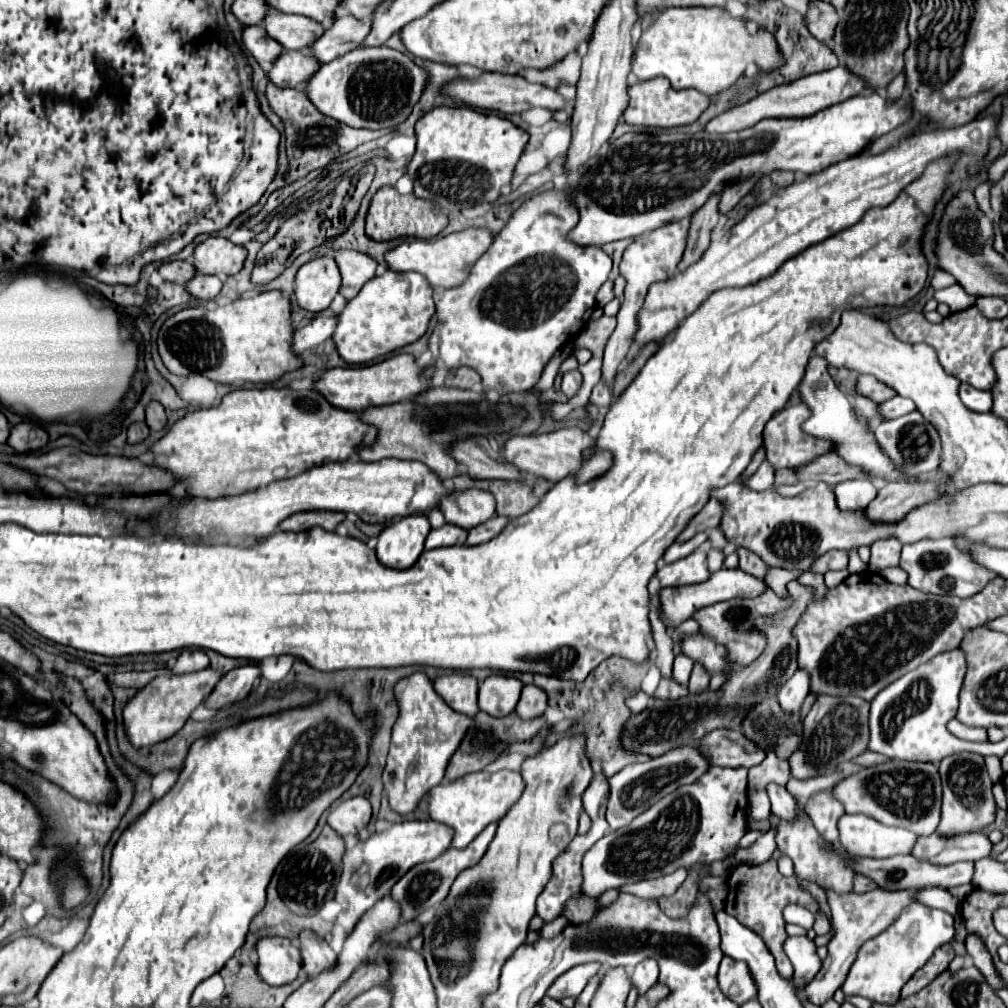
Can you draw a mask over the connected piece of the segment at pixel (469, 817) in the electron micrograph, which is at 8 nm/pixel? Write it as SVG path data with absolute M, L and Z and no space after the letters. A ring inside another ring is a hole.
M498 770L498 772L476 772L466 774L454 782L442 782L440 786L432 788L428 794L430 804L430 818L454 828L454 848L466 848L490 822L498 822L512 804L520 798L524 790L524 780L520 778L518 770Z

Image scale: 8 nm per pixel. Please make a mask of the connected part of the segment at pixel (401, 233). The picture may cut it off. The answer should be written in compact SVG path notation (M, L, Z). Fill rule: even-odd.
M384 186L374 194L366 216L366 234L376 242L388 242L396 238L430 240L438 236L446 226L448 226L448 216L440 210L436 202L414 198L414 194L402 196L396 188L390 188L390 186Z

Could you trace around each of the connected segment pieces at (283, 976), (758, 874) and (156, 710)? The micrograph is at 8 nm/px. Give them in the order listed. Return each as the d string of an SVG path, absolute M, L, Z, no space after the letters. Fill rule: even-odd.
M280 936L260 938L256 942L258 976L270 986L284 986L296 980L300 972L300 950Z
M768 860L764 864L758 866L748 866L748 864L738 864L730 876L728 876L728 900L724 910L730 912L738 922L742 922L746 928L754 930L758 936L762 936L762 940L766 942L768 950L772 952L772 956L776 958L776 968L780 972L780 976L784 976L786 980L792 980L792 964L788 960L788 956L784 954L784 940L788 938L784 926L784 916L782 910L788 904L798 904L810 912L818 912L818 902L804 892L798 886L798 878L796 876L782 876L778 872L776 860Z
M204 668L192 674L168 674L154 678L124 708L124 724L130 742L134 746L152 746L174 736L184 726L190 712L198 708L204 698L214 690L218 680L220 674L216 674L212 668Z

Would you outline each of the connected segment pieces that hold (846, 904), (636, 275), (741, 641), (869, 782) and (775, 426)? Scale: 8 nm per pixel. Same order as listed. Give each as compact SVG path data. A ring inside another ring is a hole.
M912 888L912 890L872 890L866 894L832 894L830 890L828 894L828 902L832 908L832 920L834 920L834 938L828 944L828 958L822 962L822 970L818 972L818 976L804 988L806 990L806 998L810 998L812 1004L822 1006L824 1002L828 1002L834 992L842 986L860 946L878 936L882 930L888 928L888 924L892 924L900 910L904 910L904 906L908 906L908 902L916 902L918 900L918 892L920 888Z
M690 218L666 224L658 230L654 230L654 232L638 236L624 250L624 256L622 256L622 262L620 262L620 274L626 278L624 302L622 302L620 312L616 314L618 326L606 342L604 364L602 364L602 376L608 382L608 386L614 384L614 376L616 376L620 364L624 362L624 358L628 356L628 352L632 348L632 334L636 334L636 312L640 312L640 306L644 304L644 294L648 294L648 286L652 282L666 282L668 278L672 278L672 274L676 274L678 262L682 260L682 254L684 254L684 248L686 248L688 226L690 226Z
M770 588L752 600L726 600L726 602L718 602L706 608L696 610L696 614L692 614L690 618L694 618L700 624L700 632L708 634L710 638L716 638L716 642L722 642L722 646L728 650L728 658L732 658L732 662L736 662L736 666L748 666L750 662L754 662L762 650L766 648L766 638L758 632L748 632L752 628L752 622L756 616L772 616L780 610L786 610L790 606L790 598L782 600L778 598Z
M892 760L874 768L862 768L832 788L832 794L844 804L848 814L866 814L886 826L914 830L928 836L938 828L942 786L934 764Z
M798 404L798 406L790 406L784 408L782 412L778 412L764 428L764 448L766 448L766 458L768 462L780 470L780 468L790 468L796 470L796 466L804 466L808 462L812 462L812 458L818 458L820 454L830 454L832 450L832 442L824 442L822 438L812 438L810 434L804 434L802 424L804 418L808 418L808 406Z

